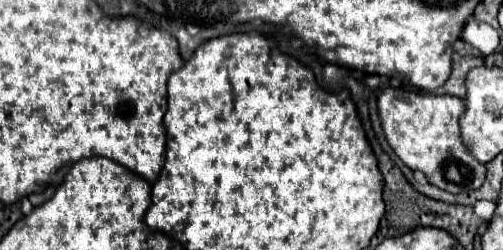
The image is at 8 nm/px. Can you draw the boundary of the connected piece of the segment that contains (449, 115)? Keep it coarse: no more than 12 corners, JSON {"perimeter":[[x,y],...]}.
{"perimeter":[[385,88],[401,162],[451,194],[485,180],[459,138],[461,98]]}

